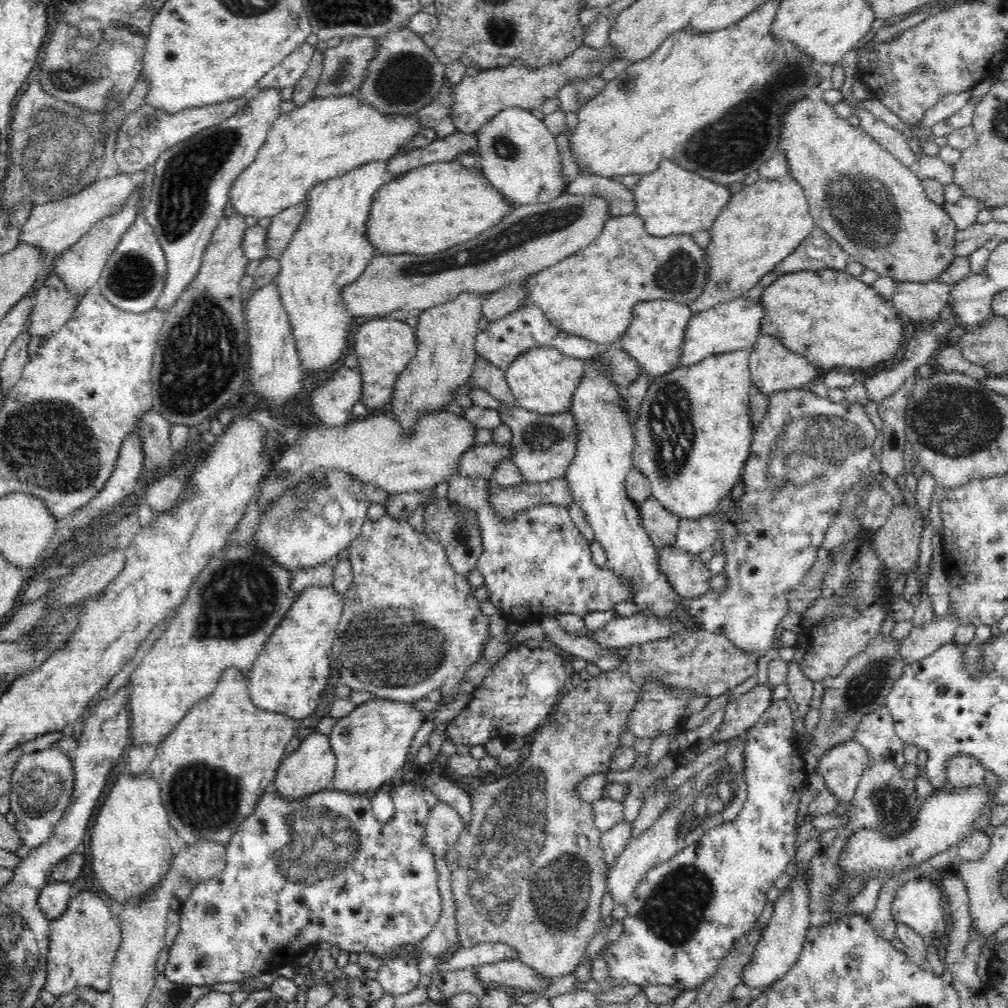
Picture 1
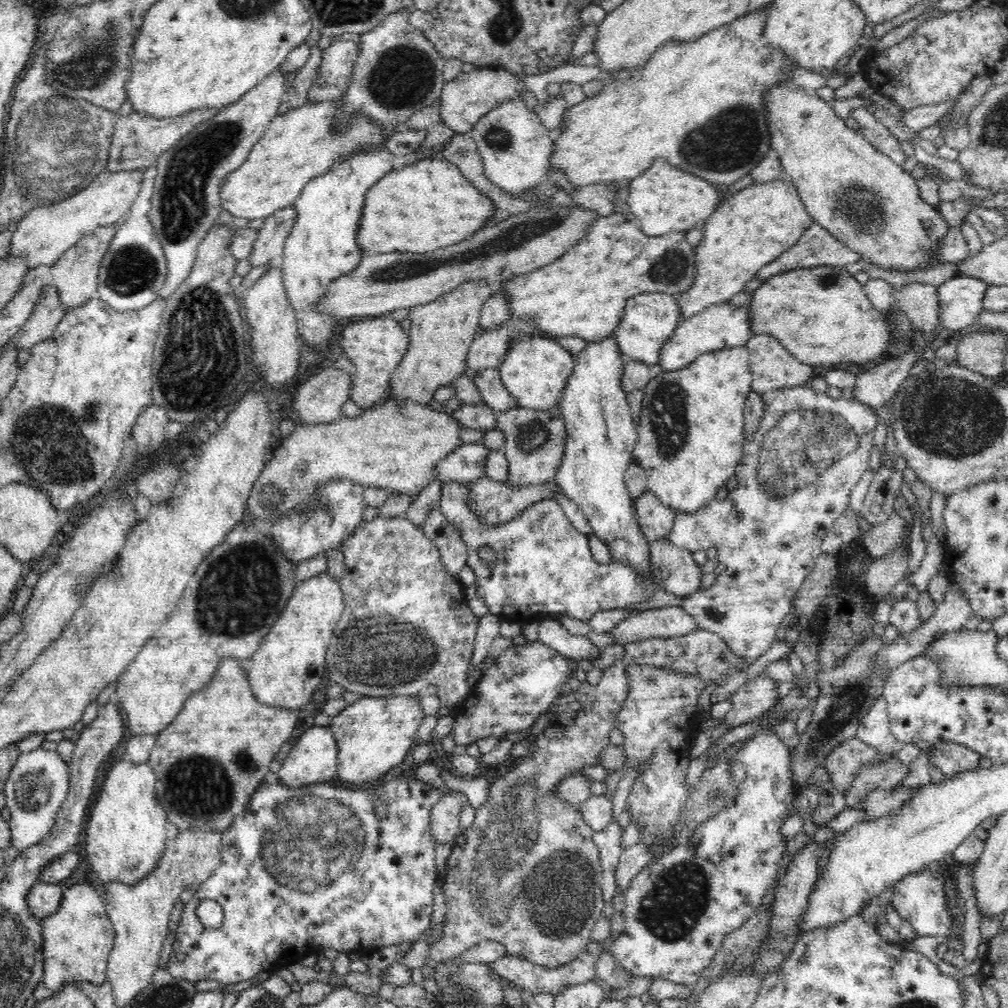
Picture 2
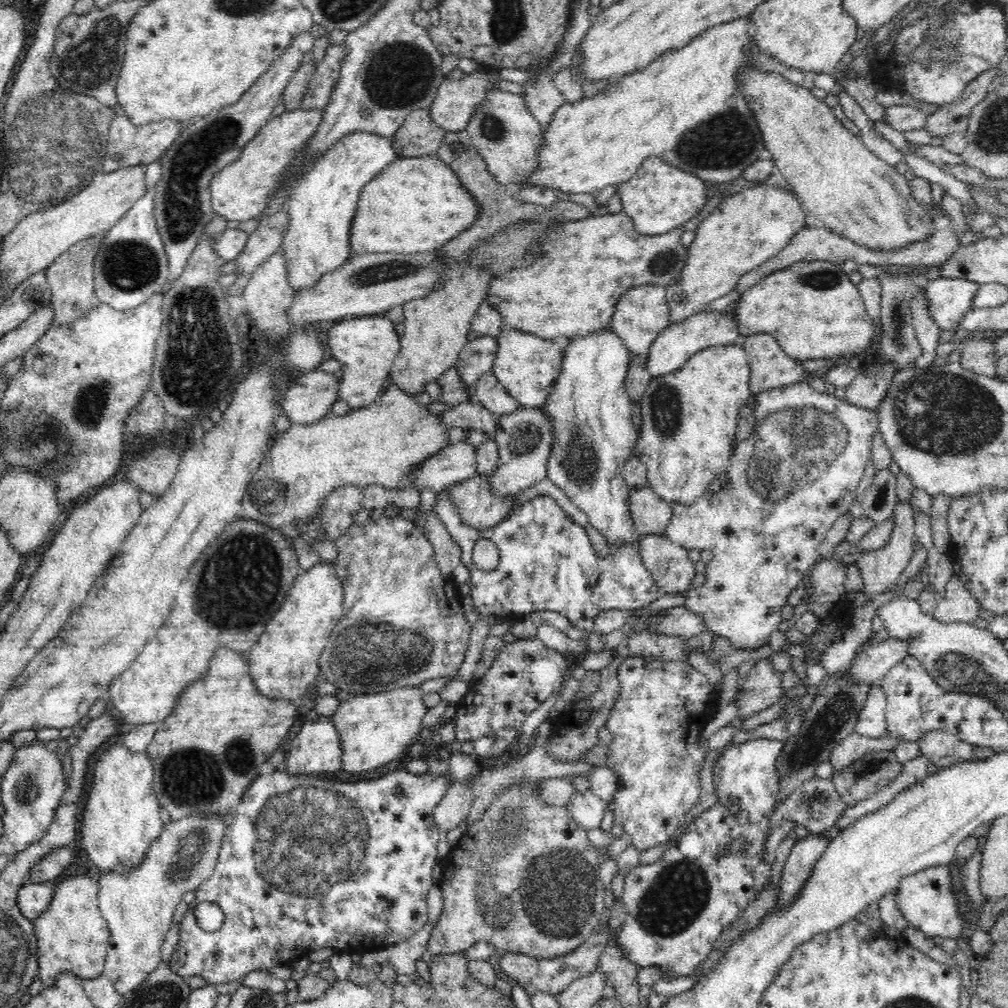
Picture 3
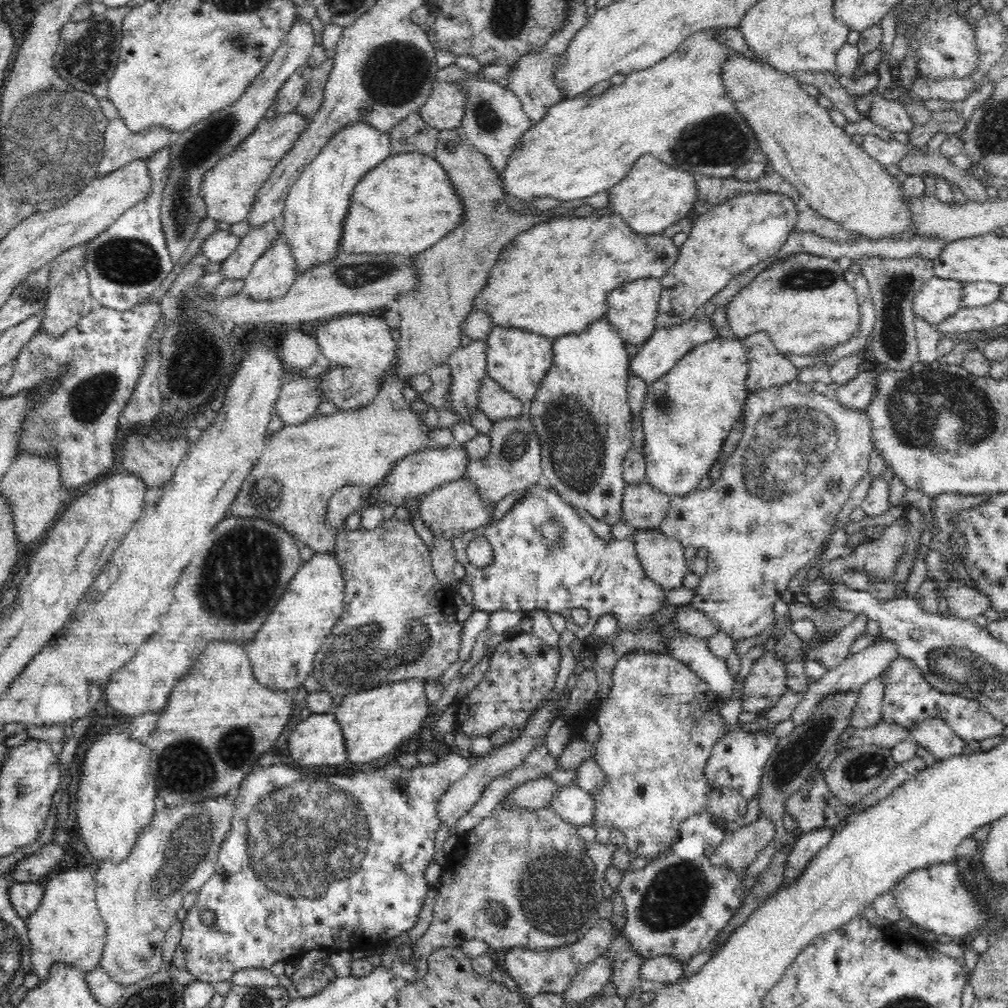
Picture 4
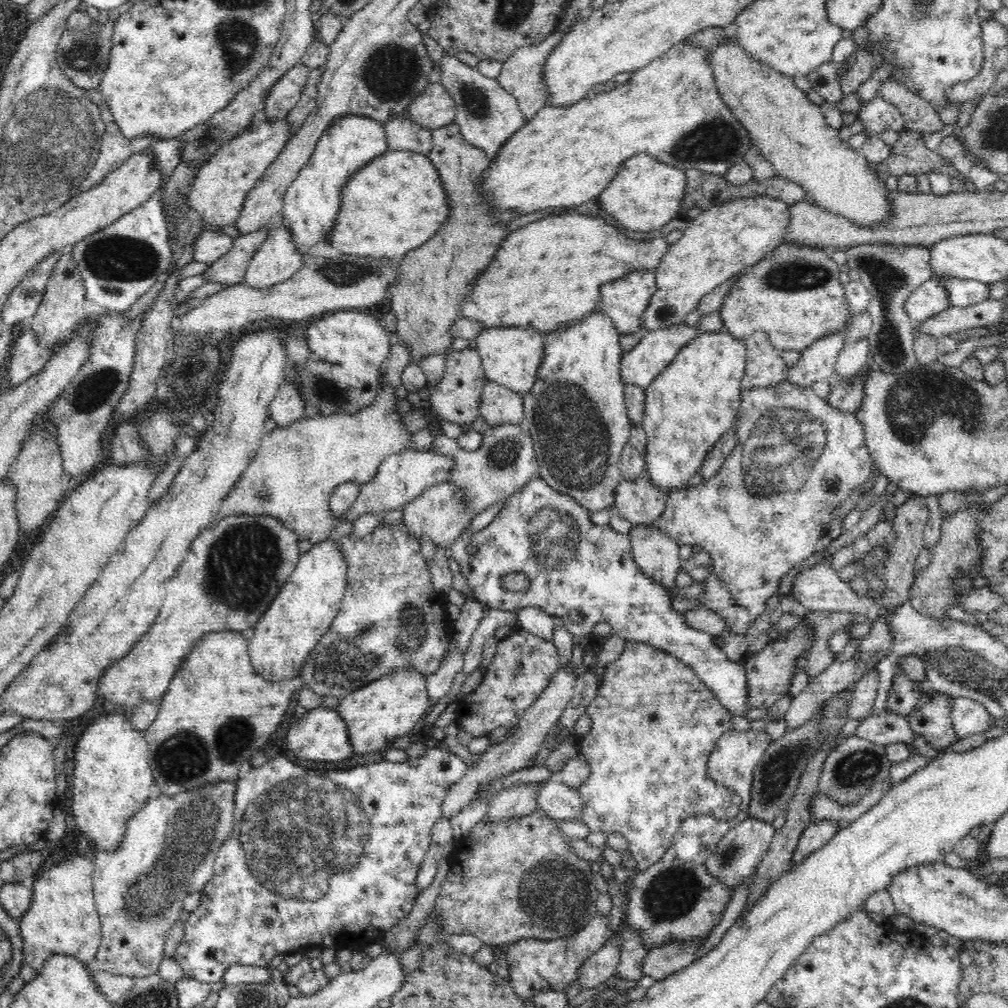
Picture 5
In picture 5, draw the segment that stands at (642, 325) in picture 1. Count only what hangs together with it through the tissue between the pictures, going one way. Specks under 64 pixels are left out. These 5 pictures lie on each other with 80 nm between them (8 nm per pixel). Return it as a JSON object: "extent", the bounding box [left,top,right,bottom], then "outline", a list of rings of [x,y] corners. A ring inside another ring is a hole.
{"extent":[600,270,655,334],"outline":[[[632,270],[632,274],[600,286],[600,309],[612,319],[620,334],[642,333],[641,318],[655,290],[655,270]]]}

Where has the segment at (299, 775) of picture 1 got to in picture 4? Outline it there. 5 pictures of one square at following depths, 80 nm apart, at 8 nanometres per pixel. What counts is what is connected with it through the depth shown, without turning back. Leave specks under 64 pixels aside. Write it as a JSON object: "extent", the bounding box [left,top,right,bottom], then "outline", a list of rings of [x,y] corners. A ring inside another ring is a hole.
{"extent":[288,713,347,767],"outline":[[[312,713],[296,725],[288,737],[290,761],[296,761],[300,767],[335,767],[345,763],[347,759],[346,741],[340,723],[334,714]]]}

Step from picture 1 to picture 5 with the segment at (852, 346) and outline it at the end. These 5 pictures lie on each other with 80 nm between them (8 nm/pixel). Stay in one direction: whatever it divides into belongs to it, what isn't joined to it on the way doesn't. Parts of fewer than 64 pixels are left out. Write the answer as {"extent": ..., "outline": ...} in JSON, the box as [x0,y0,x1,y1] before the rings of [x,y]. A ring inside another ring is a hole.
{"extent":[719,241,852,352],"outline":[[[786,241],[780,243],[771,253],[765,254],[756,262],[756,266],[746,267],[738,278],[740,282],[732,284],[719,308],[725,331],[740,341],[756,331],[764,331],[779,351],[800,352],[828,333],[848,330],[852,318],[847,309],[844,287],[840,284],[840,272],[837,262],[822,249]]]}

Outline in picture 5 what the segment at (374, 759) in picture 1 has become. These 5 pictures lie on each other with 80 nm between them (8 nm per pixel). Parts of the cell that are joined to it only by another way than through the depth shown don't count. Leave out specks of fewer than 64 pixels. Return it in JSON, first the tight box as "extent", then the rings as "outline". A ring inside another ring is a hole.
{"extent":[336,669,432,754],"outline":[[[414,669],[394,671],[354,689],[345,695],[336,708],[346,723],[354,754],[383,752],[386,742],[410,734],[414,725],[432,709],[428,696],[426,676]]]}

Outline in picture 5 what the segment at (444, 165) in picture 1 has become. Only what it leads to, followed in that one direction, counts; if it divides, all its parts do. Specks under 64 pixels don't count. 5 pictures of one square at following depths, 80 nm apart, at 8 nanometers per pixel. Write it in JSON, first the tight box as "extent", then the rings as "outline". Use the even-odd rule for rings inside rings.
{"extent":[327,150,448,260],"outline":[[[411,150],[391,151],[367,162],[358,169],[341,188],[342,204],[334,226],[327,236],[327,243],[338,248],[340,253],[370,258],[392,258],[399,260],[407,252],[422,246],[448,218],[448,199],[441,177],[432,161],[424,153]]]}

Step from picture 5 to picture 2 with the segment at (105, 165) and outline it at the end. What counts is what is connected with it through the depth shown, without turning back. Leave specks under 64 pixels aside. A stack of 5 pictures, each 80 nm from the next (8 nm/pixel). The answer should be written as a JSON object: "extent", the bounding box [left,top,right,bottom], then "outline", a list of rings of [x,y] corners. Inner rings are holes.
{"extent":[106,108,220,171],"outline":[[[204,108],[194,110],[188,114],[176,116],[176,118],[154,118],[143,112],[132,111],[127,116],[121,116],[113,126],[113,136],[109,157],[107,158],[106,170],[108,171],[129,171],[141,168],[148,168],[156,164],[158,157],[172,148],[178,141],[194,130],[198,124],[211,119],[220,109]]]}

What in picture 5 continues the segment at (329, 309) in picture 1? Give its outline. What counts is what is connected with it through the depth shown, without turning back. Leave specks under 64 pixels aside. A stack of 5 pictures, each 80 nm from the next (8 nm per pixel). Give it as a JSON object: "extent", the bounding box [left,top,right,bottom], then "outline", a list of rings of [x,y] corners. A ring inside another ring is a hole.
{"extent":[283,113,389,256],"outline":[[[348,113],[337,121],[320,136],[309,161],[300,169],[284,195],[283,223],[292,233],[292,241],[302,256],[315,244],[327,242],[327,236],[339,215],[341,188],[346,181],[367,162],[389,149],[384,126],[376,120]]]}

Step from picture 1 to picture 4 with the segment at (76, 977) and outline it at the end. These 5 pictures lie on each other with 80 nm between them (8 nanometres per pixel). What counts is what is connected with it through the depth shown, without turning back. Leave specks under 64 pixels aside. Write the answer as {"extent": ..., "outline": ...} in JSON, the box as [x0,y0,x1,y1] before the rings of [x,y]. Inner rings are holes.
{"extent":[25,865,107,980],"outline":[[[90,865],[53,872],[40,885],[43,885],[42,900],[38,908],[25,919],[30,942],[28,959],[32,961],[32,971],[40,980],[46,980],[56,962],[76,966],[86,974],[100,968],[107,941],[107,926],[97,907],[95,872],[92,872]]]}

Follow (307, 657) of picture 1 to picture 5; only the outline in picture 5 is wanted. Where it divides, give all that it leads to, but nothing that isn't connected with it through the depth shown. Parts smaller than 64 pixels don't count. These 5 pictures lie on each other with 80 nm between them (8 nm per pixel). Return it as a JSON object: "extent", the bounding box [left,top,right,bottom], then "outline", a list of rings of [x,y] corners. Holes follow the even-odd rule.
{"extent":[247,521,354,681],"outline":[[[336,521],[328,540],[314,544],[306,554],[300,556],[292,574],[281,586],[277,597],[269,604],[266,614],[260,618],[256,628],[247,635],[252,666],[256,669],[256,673],[264,679],[281,681],[299,676],[311,650],[318,644],[322,635],[330,630],[336,614],[340,612],[341,602],[347,588],[347,564],[340,551],[340,540],[344,536],[350,535],[352,528],[354,528],[354,522]]]}

